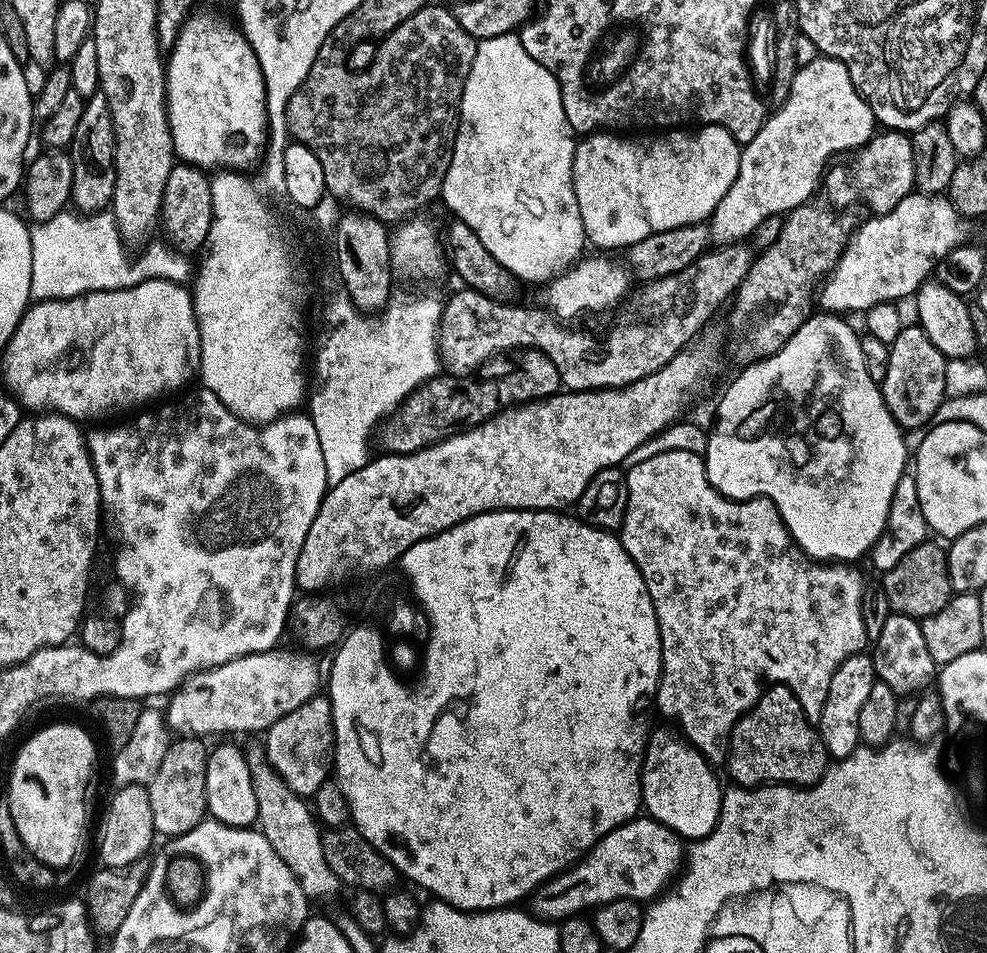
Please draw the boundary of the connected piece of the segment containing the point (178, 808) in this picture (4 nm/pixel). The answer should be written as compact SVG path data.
M200 738L173 739L166 750L166 758L162 758L162 766L158 766L158 774L154 774L154 778L146 786L156 832L164 835L164 838L186 834L206 818L206 770L209 749L204 748L204 743Z

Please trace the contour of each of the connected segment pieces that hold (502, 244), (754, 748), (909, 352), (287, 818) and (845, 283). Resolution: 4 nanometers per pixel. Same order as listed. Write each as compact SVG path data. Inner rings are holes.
M507 32L498 38L486 38L479 41L474 54L474 66L470 66L470 74L466 78L464 93L460 99L458 120L456 141L452 144L452 157L450 158L450 166L446 170L442 193L443 199L448 199L448 204L452 207L453 213L451 215L476 232L479 241L482 242L482 245L490 254L496 252L493 258L496 259L500 256L497 263L504 260L504 256L508 256L508 260L504 260L501 265L501 267L504 267L508 264L505 271L509 272L510 269L516 268L516 264L520 264L520 268L524 268L524 282L534 282L534 280L547 282L552 277L559 276L561 272L568 271L577 260L581 259L582 253L585 251L583 248L586 248L586 237L582 226L582 214L578 210L578 198L574 194L574 182L572 181L572 167L574 166L578 140L566 118L566 110L562 106L560 83L554 78L554 74L550 74L550 70L546 70L546 66L534 62L534 58L530 58L530 54L526 54L519 35ZM504 199L514 204L515 214L521 215L523 218L511 218L510 215L504 214ZM512 248L528 248L528 256L520 256L520 260L516 260L516 256L512 256ZM532 248L536 248L536 268L532 268Z
M784 684L765 687L756 705L733 726L726 744L727 756L731 783L741 788L754 788L765 782L811 786L824 779L830 767L824 739L805 716L796 695Z
M905 326L898 338L894 338L888 349L882 391L890 414L900 423L901 428L920 430L928 425L946 397L946 366L946 357L940 353L938 346L934 346L934 342L930 342L930 338L926 338L919 326Z
M253 775L254 798L258 798L258 818L256 824L259 831L264 833L270 846L290 866L294 878L298 878L298 886L308 895L309 901L328 900L336 891L342 888L340 879L330 870L330 862L326 860L324 849L325 837L320 836L322 825L316 819L316 813L310 807L305 797L294 794L280 776Z
M913 194L902 198L894 210L881 216L873 215L859 225L848 238L840 261L835 264L831 272L827 273L823 281L824 289L820 292L820 305L829 314L848 314L844 312L867 313L875 304L890 304L900 302L903 296L915 297L921 284L925 283L935 273L937 264L943 260L950 249L961 243L961 217L948 201L947 195L922 196Z

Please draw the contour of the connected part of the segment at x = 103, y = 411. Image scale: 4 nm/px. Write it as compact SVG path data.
M144 280L140 284L136 284L133 288L123 288L122 290L110 290L109 292L97 292L95 294L89 294L86 296L75 296L70 300L59 300L59 301L41 301L36 302L29 307L28 311L25 312L24 317L20 320L20 325L14 330L14 334L10 338L10 342L8 343L8 347L3 349L2 356L4 356L4 380L8 383L7 391L11 393L15 399L19 400L21 405L25 409L31 410L36 414L59 414L62 416L68 416L70 419L77 422L85 422L84 420L100 420L96 422L104 422L107 416L112 416L115 412L128 412L131 413L133 410L140 410L145 407L144 404L147 400L156 400L159 401L161 397L160 395L163 392L176 392L179 393L181 389L180 387L183 384L188 384L191 380L194 380L194 377L197 375L198 369L200 367L200 331L198 330L198 322L196 321L196 305L192 302L192 292L189 289L184 289L185 285L183 283L174 281L174 280Z

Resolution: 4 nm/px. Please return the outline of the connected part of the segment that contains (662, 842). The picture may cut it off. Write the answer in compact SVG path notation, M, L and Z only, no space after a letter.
M651 818L628 820L535 893L535 915L549 922L563 922L584 914L587 908L595 910L615 900L655 901L673 883L685 860L685 841L671 828Z

